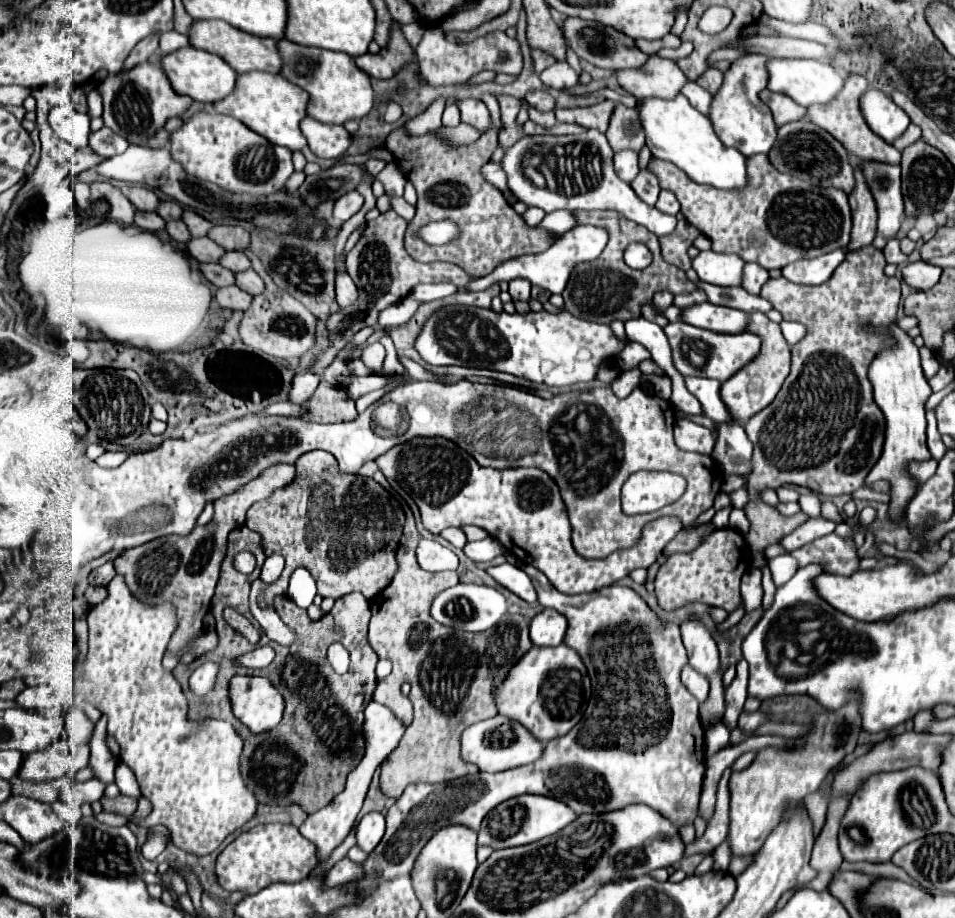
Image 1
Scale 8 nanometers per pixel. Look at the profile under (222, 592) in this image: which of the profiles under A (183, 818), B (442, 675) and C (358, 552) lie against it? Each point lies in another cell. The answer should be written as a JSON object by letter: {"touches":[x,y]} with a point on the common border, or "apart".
{"A":{"touches":[204,718]},"B":{"touches":[367,633]},"C":{"touches":[283,622]}}

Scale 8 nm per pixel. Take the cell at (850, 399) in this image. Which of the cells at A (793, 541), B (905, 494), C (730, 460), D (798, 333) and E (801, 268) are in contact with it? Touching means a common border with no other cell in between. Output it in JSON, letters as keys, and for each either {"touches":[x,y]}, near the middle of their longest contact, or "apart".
{"A":{"touches":[786,534]},"B":{"touches":[871,383]},"C":{"touches":[753,448]},"D":{"touches":[800,323]},"E":{"touches":[819,283]}}

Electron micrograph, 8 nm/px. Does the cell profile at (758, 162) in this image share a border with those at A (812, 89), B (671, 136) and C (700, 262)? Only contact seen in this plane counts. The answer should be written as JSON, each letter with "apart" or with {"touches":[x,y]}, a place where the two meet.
{"A":"apart","B":{"touches":[707,184]},"C":{"touches":[730,252]}}

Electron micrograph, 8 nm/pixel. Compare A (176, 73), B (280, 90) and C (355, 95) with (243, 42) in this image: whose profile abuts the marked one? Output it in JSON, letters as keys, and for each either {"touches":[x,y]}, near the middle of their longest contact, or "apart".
{"A":{"touches":[216,55]},"B":{"touches":[260,72]},"C":{"touches":[281,56]}}

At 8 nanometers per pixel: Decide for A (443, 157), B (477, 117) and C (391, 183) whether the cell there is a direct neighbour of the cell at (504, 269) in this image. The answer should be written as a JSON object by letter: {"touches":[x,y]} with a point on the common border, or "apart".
{"A":{"touches":[519,255]},"B":"apart","C":"apart"}

